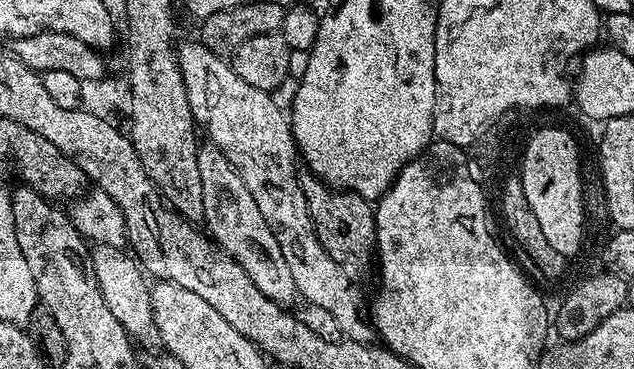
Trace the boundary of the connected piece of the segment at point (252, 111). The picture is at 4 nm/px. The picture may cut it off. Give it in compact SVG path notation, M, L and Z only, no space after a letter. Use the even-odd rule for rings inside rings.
M197 39L190 40L187 44L180 44L176 48L178 73L182 75L188 106L192 106L194 123L200 126L201 131L203 128L210 135L209 143L220 149L231 166L240 174L240 178L244 178L244 186L248 186L248 194L256 198L256 206L260 206L260 214L264 214L266 221L273 226L284 254L284 262L288 262L288 270L292 270L293 291L299 292L305 303L324 306L324 310L328 310L328 314L336 318L336 326L340 326L343 337L347 341L369 345L374 340L373 336L374 338L376 336L376 328L368 319L367 309L366 312L362 309L362 292L350 281L351 273L335 257L329 256L324 246L320 246L320 238L310 217L306 188L298 181L296 145L287 113L283 109L282 112L278 109L277 102L273 100L275 97L271 93L260 90L256 86L248 86L248 82L244 82L244 78L240 78L240 74L236 74L219 53L208 50Z

